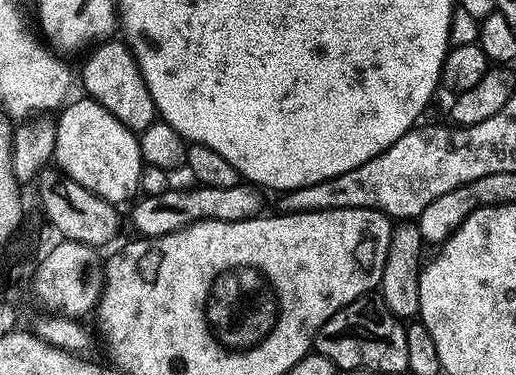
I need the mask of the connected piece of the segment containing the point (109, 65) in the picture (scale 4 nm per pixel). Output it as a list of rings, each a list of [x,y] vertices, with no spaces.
[[[117,38],[106,39],[96,47],[98,48],[86,58],[85,65],[81,68],[84,95],[103,106],[103,110],[107,110],[119,122],[123,122],[123,126],[127,126],[134,134],[140,134],[147,130],[147,126],[154,124],[158,114],[133,51],[129,49],[128,44]]]

